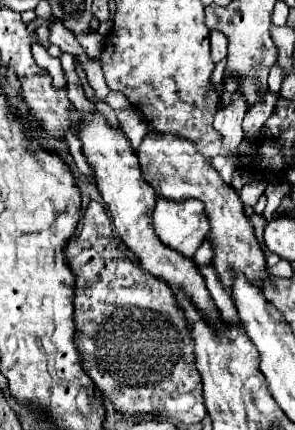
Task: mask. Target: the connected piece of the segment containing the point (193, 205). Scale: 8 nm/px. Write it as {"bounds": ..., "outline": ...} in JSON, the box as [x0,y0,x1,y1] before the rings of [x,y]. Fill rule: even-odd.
{"bounds":[154,199,210,257],"outline":[[[158,199],[154,209],[154,229],[164,245],[184,257],[194,257],[210,231],[210,221],[204,213],[204,203],[198,199],[180,203]]]}

